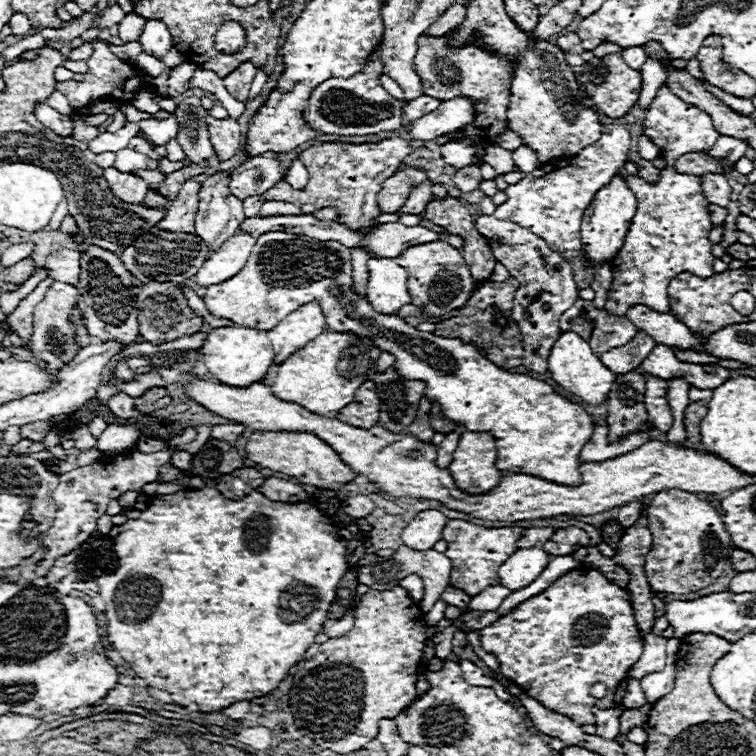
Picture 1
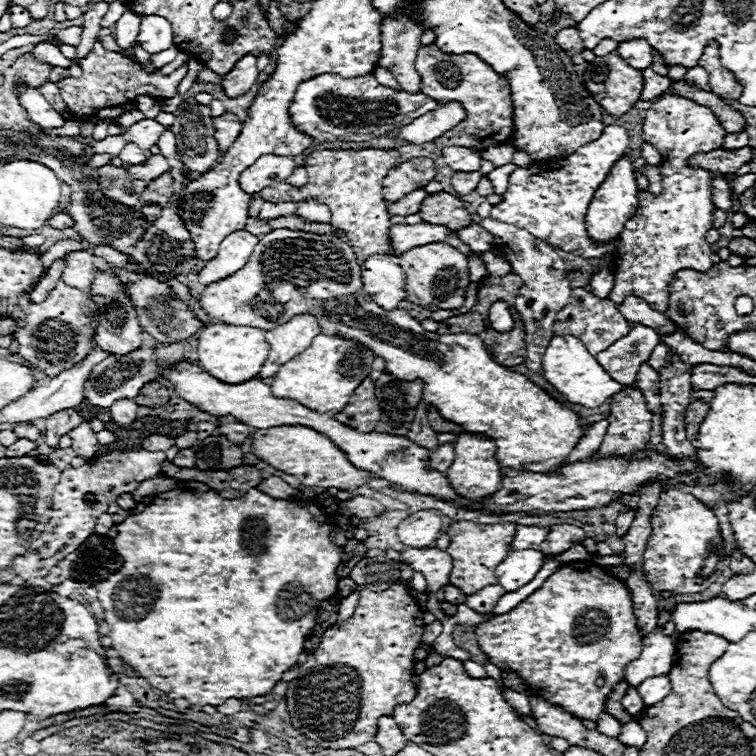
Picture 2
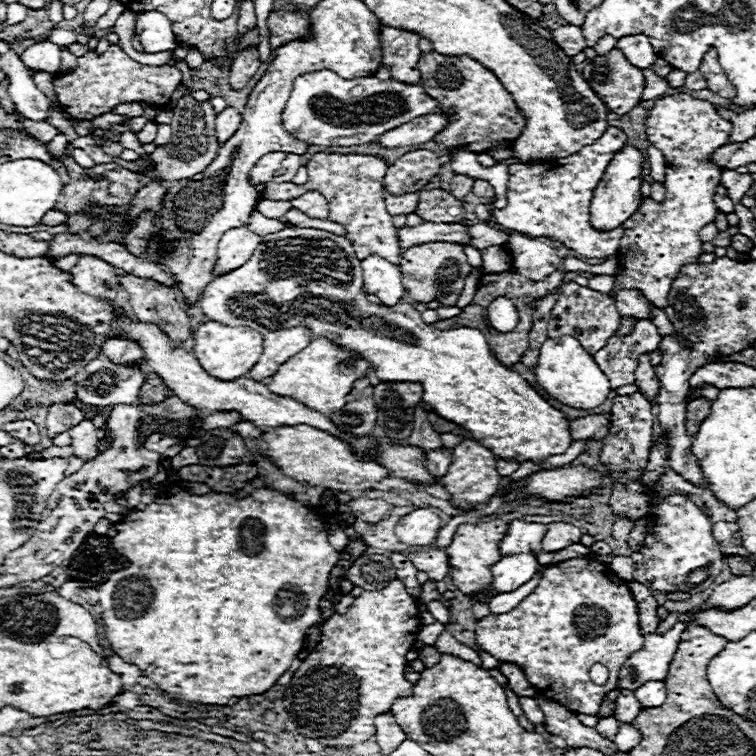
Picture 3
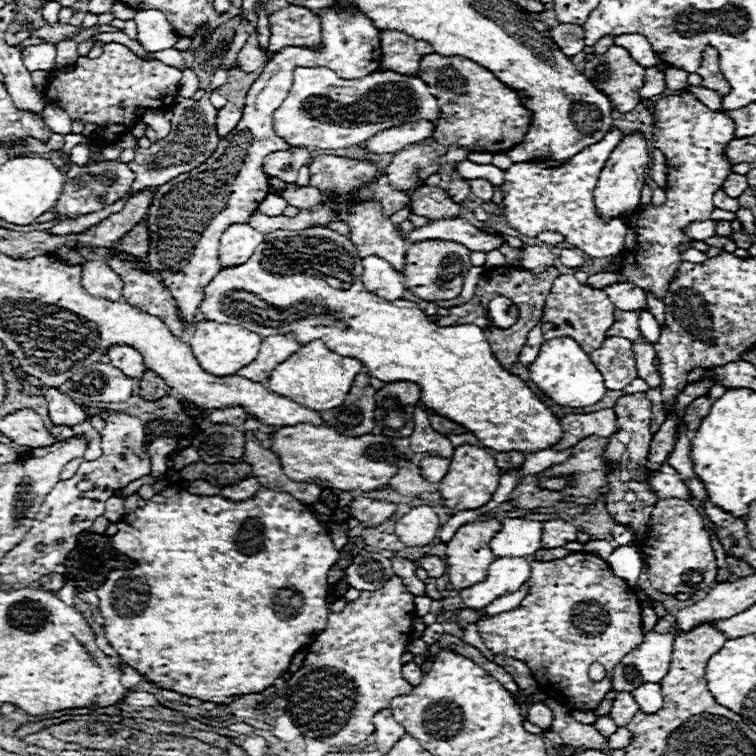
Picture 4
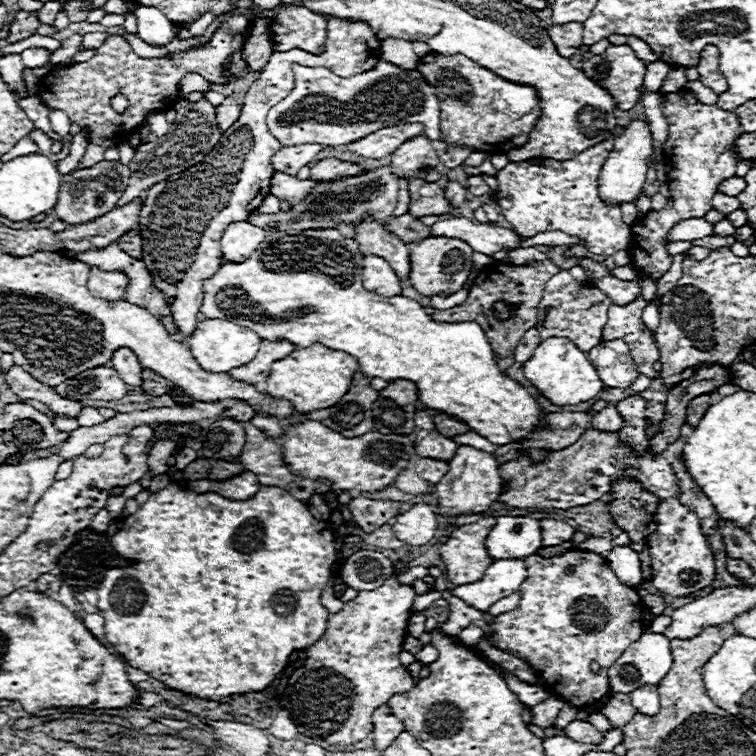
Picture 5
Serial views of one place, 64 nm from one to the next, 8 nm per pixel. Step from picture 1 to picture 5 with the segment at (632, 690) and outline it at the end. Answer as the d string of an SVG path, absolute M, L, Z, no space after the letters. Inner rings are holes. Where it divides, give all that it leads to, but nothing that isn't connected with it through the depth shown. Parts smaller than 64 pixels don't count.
M614 694L600 713L608 718L612 728L622 728L632 720L632 716L636 714L636 708L632 706L628 694Z

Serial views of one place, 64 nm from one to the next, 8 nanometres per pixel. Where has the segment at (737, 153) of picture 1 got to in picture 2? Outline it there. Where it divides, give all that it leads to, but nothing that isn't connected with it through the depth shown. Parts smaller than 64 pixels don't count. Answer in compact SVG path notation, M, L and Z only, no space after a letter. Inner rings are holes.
M740 132L740 134L726 134L722 148L742 148L750 142L748 132Z

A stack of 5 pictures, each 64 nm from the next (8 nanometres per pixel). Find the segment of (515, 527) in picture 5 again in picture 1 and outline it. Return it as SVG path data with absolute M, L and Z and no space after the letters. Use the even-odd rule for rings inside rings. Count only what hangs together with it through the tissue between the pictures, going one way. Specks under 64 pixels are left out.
M526 528L520 536L520 540L516 542L516 548L540 548L544 542L548 542L548 538L554 534L554 528Z

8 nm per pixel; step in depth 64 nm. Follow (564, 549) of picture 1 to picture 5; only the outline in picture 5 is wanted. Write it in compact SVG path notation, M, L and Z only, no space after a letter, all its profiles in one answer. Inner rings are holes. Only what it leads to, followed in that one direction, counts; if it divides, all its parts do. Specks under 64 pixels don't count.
M540 520L540 530L544 546L558 546L562 542L568 542L574 534L574 528L562 520Z

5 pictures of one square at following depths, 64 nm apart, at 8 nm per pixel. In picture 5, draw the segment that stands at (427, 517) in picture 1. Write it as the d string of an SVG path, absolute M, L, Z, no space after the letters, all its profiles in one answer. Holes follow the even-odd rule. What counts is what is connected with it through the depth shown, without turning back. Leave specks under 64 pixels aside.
M414 504L404 514L396 516L396 522L392 524L392 532L398 540L402 540L408 546L424 546L428 544L436 534L436 514L432 512L430 504Z

